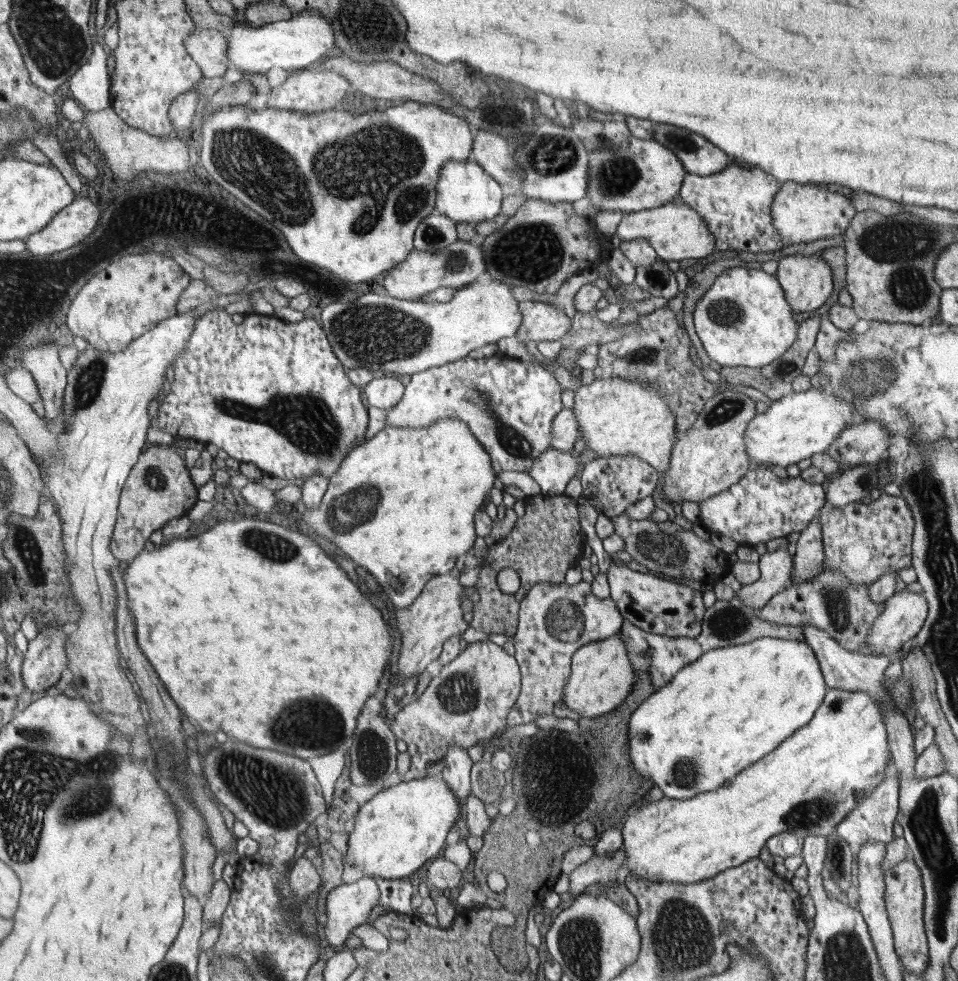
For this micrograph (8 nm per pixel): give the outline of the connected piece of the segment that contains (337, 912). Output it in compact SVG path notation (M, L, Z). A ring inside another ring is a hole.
M362 877L353 883L342 883L335 887L326 896L326 918L323 918L322 928L326 925L324 935L326 941L332 948L340 949L345 947L348 938L350 939L353 930L364 924L370 915L372 908L381 903L381 889L374 878Z

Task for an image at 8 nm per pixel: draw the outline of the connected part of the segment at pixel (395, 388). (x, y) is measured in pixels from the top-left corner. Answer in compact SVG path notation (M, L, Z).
M386 374L381 378L373 378L364 387L364 398L370 407L390 410L402 400L406 386L396 376Z

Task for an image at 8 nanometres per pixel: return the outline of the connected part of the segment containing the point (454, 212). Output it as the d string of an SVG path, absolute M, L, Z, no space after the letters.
M476 161L446 162L441 170L441 180L438 182L438 196L436 212L450 217L456 222L471 224L492 220L501 214L501 204L504 190L499 181L490 176Z

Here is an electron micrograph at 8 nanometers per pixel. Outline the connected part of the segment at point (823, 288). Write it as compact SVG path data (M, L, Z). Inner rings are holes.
M819 253L781 258L775 276L785 289L792 312L812 312L834 292L832 270Z

